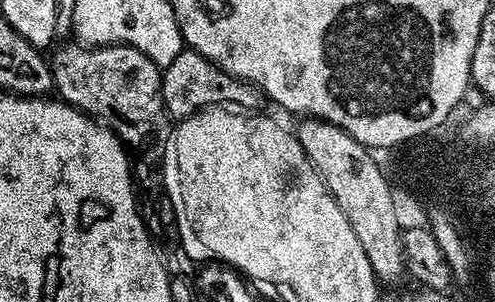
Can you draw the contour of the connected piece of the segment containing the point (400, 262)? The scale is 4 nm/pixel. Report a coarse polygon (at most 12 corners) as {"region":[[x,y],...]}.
{"region":[[306,118],[304,154],[379,281],[406,272],[387,173],[340,126]]}

